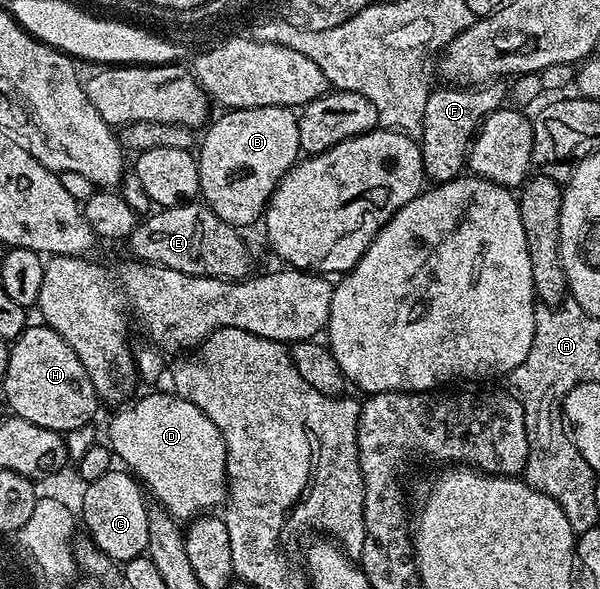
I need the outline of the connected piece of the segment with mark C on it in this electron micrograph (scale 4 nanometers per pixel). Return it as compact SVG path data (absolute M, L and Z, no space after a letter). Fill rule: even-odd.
M113 469L106 473L106 477L98 477L98 481L87 484L83 490L84 500L80 503L79 514L82 527L88 530L85 531L87 538L102 549L106 557L115 559L120 565L145 554L148 549L148 507L140 496L141 484L127 470Z

